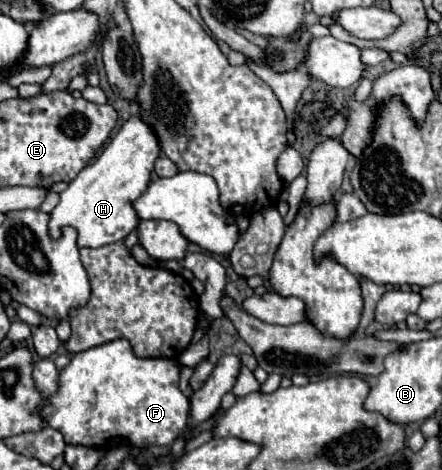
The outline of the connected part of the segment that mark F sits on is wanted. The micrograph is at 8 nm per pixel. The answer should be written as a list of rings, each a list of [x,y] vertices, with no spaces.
[[[115,339],[71,357],[71,363],[59,375],[59,391],[49,397],[49,405],[41,409],[41,417],[49,427],[61,431],[69,445],[109,449],[111,439],[117,439],[141,449],[167,447],[183,433],[189,419],[189,399],[179,389],[179,371],[175,359],[141,359],[135,357],[127,339]]]

